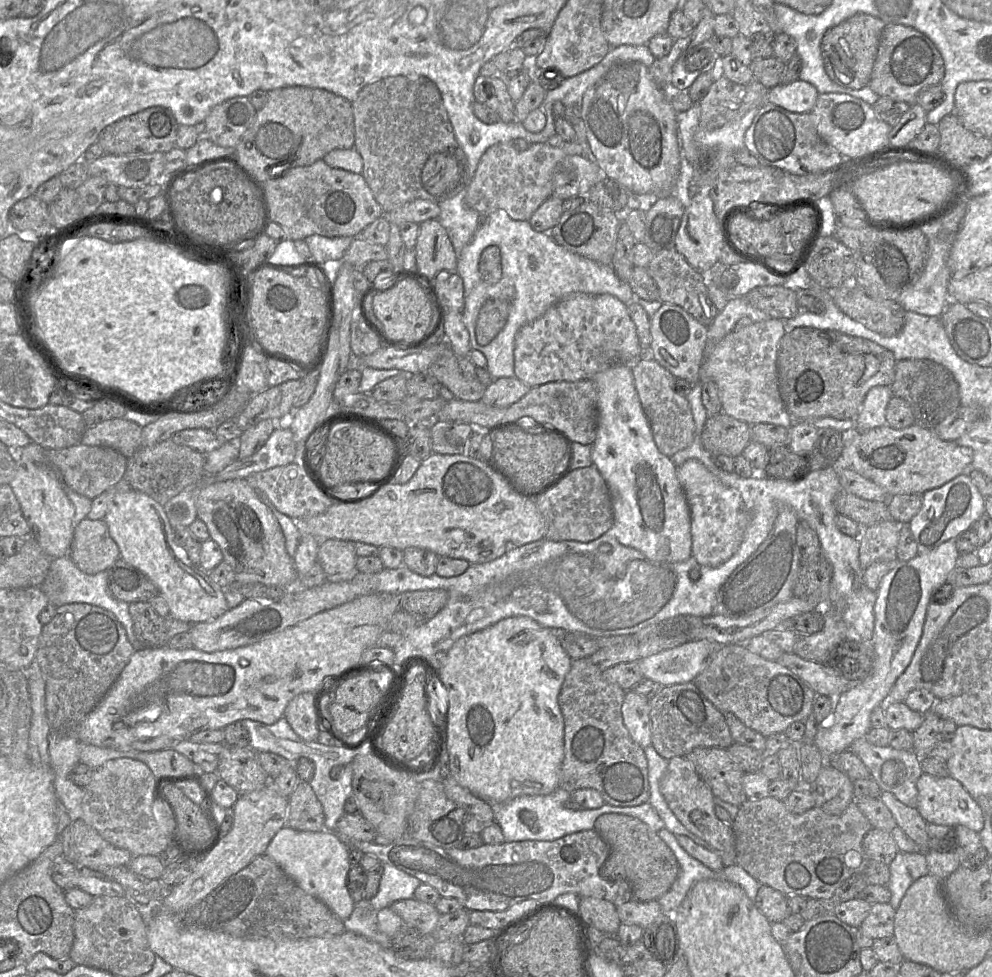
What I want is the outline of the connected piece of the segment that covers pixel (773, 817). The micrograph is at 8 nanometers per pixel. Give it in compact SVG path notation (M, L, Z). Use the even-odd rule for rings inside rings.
M768 796L759 800L747 799L738 809L736 817L732 824L732 830L735 838L736 864L745 869L752 877L763 885L775 888L785 896L800 895L819 900L830 900L837 888L848 878L856 873L864 873L870 859L863 848L863 839L872 828L869 820L859 810L855 802L852 802L846 810L840 815L831 815L825 813L818 807L813 807L802 814L790 812L783 801Z

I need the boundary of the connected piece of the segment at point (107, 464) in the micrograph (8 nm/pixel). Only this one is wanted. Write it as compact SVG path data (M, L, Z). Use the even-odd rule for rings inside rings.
M78 443L63 449L44 449L45 457L61 474L63 481L76 493L93 500L115 486L124 476L127 458L118 451L104 446Z

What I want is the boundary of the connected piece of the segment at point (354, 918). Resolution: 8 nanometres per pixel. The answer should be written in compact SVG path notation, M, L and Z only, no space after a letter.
M355 906L351 915L343 921L344 928L391 949L391 938L378 929L377 912L373 908Z

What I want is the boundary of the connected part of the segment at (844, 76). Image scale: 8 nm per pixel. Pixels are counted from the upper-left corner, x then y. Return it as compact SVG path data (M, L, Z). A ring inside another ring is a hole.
M857 13L825 32L821 40L821 54L825 71L834 83L850 89L861 89L869 84L885 26L877 17Z

